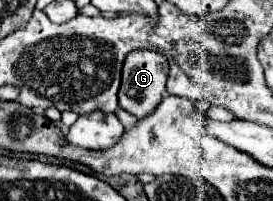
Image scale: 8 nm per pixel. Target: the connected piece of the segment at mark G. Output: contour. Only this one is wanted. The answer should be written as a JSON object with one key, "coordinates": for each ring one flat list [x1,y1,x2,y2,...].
{"coordinates":[[135,50,123,64,119,106,129,114,143,118,163,100,167,80,167,60,153,50]]}

